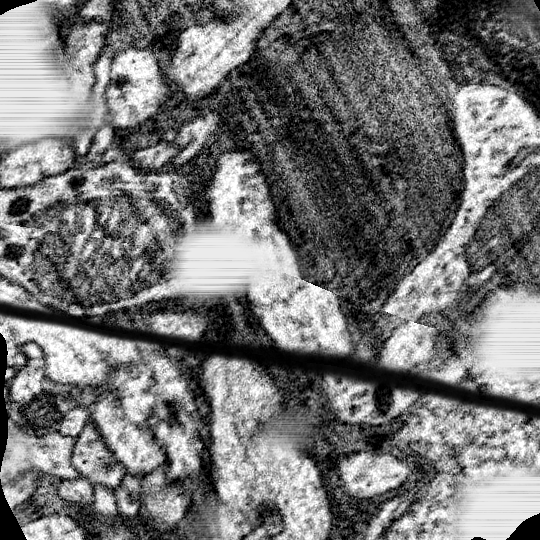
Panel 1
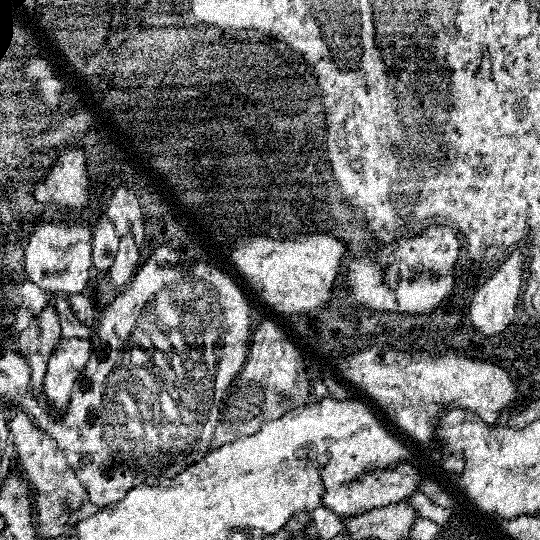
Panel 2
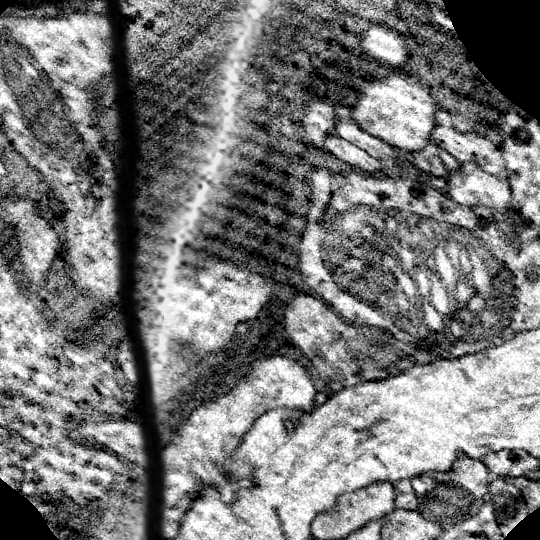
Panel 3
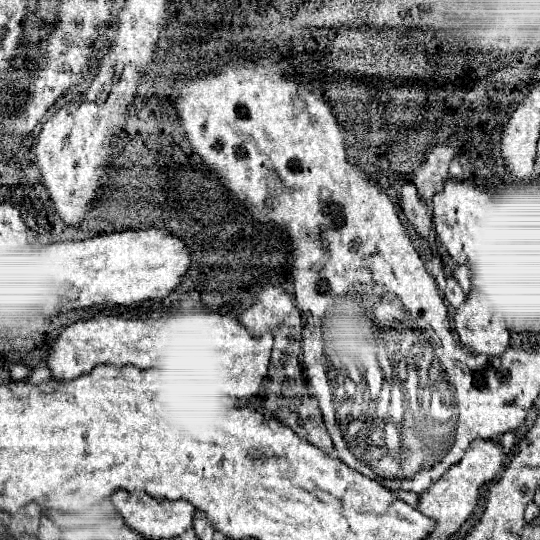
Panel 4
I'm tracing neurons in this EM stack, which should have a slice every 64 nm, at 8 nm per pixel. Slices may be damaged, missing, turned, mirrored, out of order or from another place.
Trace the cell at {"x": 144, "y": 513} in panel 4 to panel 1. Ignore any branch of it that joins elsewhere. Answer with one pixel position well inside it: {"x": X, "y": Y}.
{"x": 138, "y": 450}

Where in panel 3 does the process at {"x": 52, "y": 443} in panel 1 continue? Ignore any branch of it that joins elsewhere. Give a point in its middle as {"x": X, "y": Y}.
{"x": 406, "y": 530}

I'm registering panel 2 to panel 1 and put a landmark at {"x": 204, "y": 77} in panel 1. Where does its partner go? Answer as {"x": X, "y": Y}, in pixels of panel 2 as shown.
{"x": 82, "y": 201}

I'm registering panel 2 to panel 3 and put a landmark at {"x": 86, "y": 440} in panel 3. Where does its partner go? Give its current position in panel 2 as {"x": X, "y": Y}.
{"x": 536, "y": 251}

